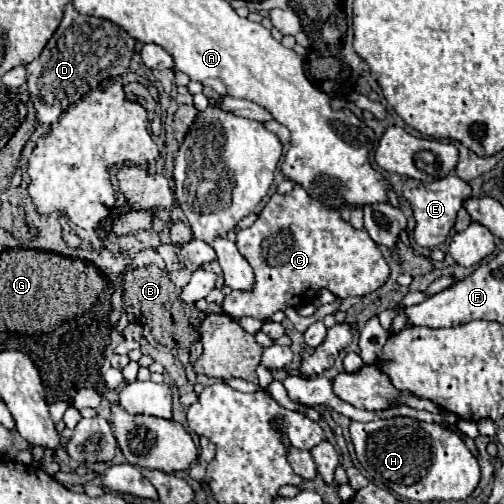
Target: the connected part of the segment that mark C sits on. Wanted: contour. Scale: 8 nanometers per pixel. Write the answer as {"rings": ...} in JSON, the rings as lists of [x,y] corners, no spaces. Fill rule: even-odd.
{"rings":[[[298,184],[286,196],[274,194],[268,200],[268,204],[262,208],[262,212],[258,214],[258,220],[250,228],[236,232],[236,246],[238,246],[240,254],[252,266],[256,282],[254,282],[252,290],[246,290],[246,292],[233,290],[225,296],[222,308],[234,320],[240,320],[244,316],[266,320],[274,312],[286,310],[288,306],[296,308],[296,306],[306,306],[308,302],[312,304],[318,298],[322,288],[330,290],[338,298],[364,296],[364,294],[370,294],[370,292],[382,288],[390,276],[390,268],[388,268],[378,244],[370,238],[368,230],[354,228],[350,222],[346,222],[340,216],[340,212],[336,208],[328,208],[320,200],[312,198]],[[226,304],[232,304],[232,310],[226,310]]]}

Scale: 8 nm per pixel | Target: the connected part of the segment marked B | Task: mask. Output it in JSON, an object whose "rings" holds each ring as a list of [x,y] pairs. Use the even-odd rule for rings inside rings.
{"rings":[[[156,264],[138,267],[122,274],[120,284],[124,288],[124,306],[136,308],[142,322],[146,316],[146,326],[150,328],[150,334],[154,334],[156,342],[168,348],[190,348],[190,344],[200,338],[200,324],[204,320],[204,312],[200,312],[194,304],[184,304],[180,300],[182,288],[174,286],[166,270],[158,268]]]}

